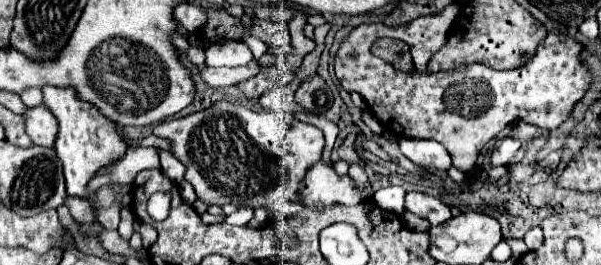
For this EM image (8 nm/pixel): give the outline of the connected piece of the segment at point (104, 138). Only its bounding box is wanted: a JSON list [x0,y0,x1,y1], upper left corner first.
[43,86,127,198]

